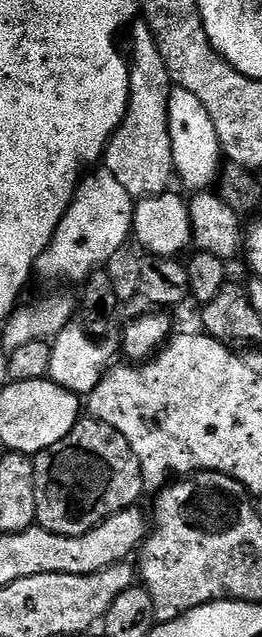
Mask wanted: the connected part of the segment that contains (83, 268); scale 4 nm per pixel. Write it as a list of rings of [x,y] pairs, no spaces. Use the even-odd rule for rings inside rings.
[[[97,169],[93,175],[85,174],[50,245],[36,259],[35,274],[44,279],[53,279],[56,283],[83,284],[129,242],[133,234],[133,208],[134,200],[114,173]]]

